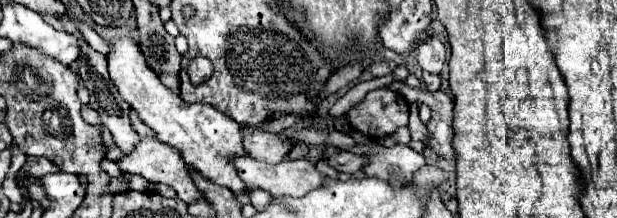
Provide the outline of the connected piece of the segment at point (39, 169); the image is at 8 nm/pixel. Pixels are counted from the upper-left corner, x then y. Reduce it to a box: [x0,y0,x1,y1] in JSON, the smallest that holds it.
[24,158,58,178]

